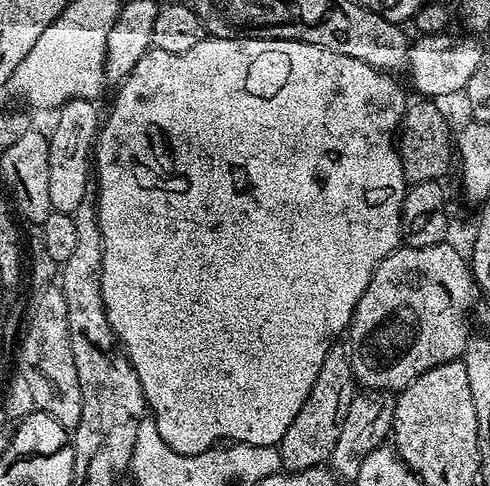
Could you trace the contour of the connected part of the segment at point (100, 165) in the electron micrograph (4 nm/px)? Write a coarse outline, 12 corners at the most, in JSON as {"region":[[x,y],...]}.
{"region":[[150,48],[107,319],[179,455],[280,446],[402,244],[396,76]]}

